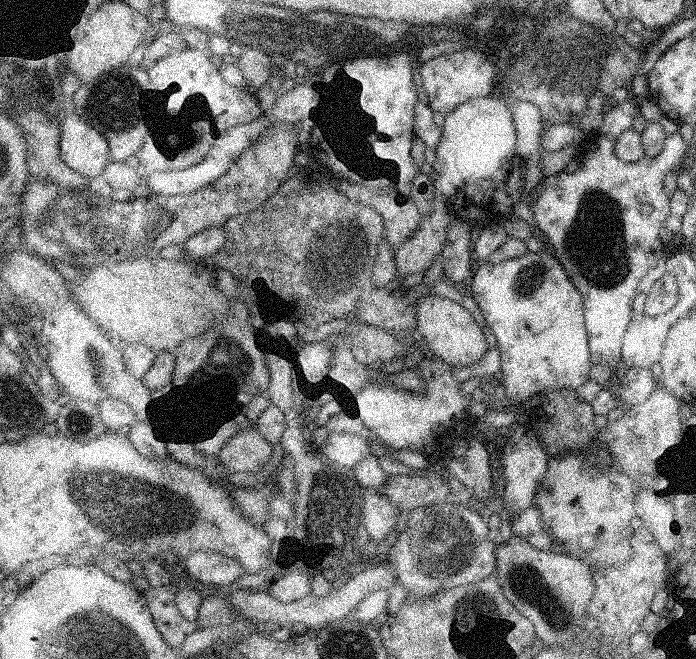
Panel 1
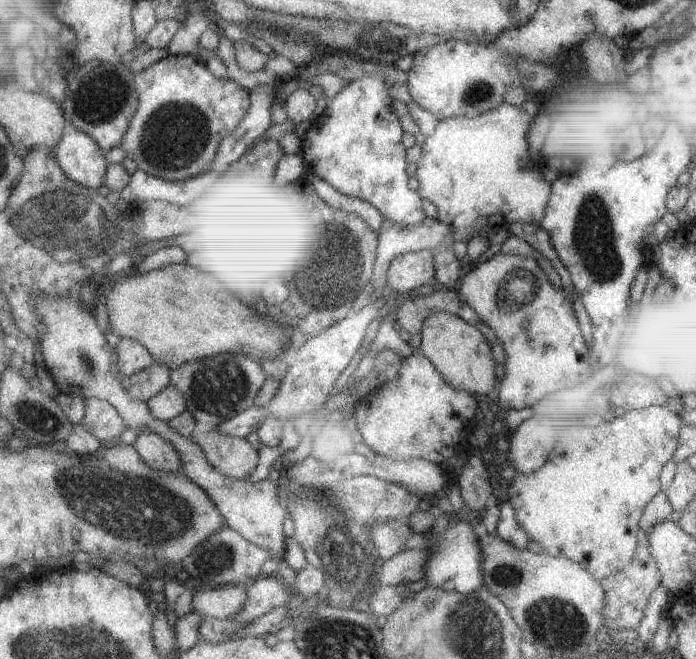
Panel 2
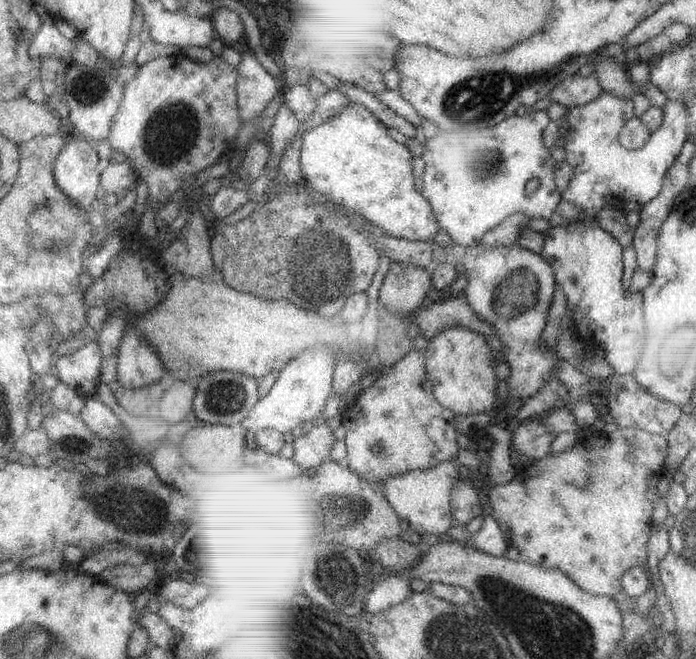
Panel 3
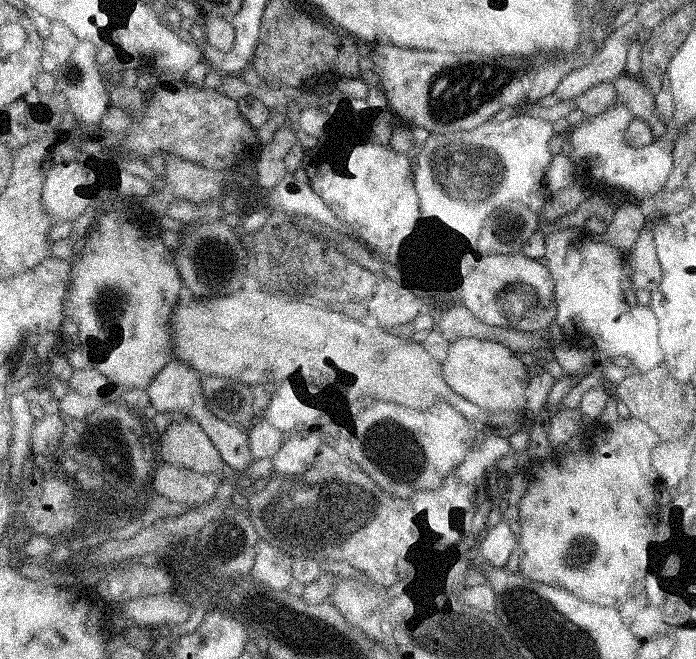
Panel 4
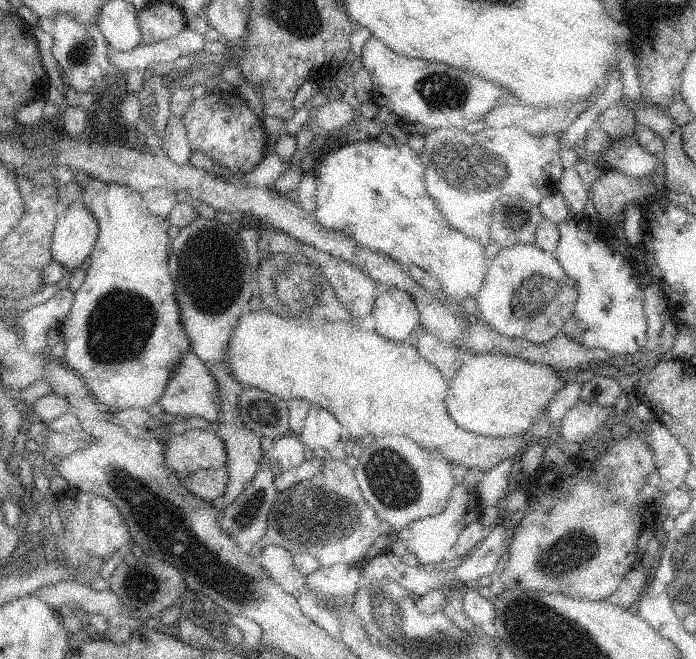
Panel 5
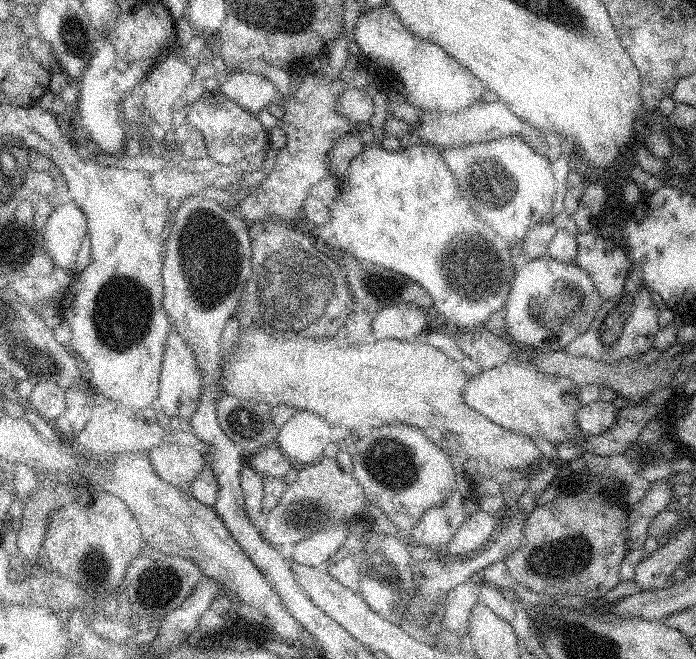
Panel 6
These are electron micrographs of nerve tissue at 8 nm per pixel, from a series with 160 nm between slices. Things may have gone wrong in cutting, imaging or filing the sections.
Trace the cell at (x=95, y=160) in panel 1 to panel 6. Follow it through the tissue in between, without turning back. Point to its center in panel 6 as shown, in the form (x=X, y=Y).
(x=66, y=227)

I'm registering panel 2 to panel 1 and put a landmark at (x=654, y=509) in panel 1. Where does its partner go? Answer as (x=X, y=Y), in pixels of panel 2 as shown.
(x=654, y=509)

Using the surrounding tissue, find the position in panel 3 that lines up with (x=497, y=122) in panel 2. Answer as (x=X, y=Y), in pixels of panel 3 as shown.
(x=501, y=126)

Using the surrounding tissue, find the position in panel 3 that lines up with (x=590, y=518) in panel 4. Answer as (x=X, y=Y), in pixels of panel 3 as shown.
(x=584, y=518)

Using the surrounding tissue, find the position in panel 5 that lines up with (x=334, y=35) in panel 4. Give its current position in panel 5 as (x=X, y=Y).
(x=335, y=30)

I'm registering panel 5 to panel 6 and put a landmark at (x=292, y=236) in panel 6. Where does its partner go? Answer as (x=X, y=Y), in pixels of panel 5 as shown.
(x=292, y=238)

